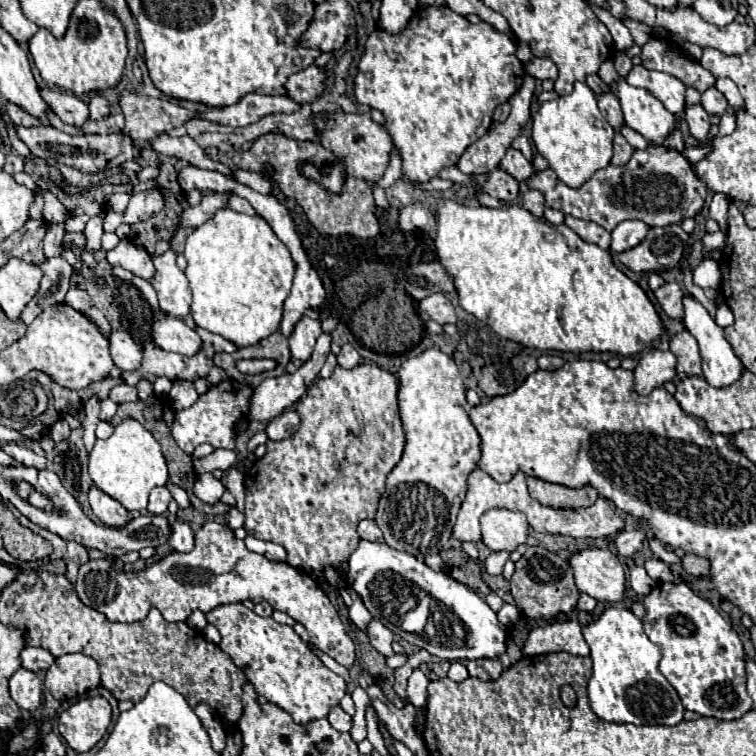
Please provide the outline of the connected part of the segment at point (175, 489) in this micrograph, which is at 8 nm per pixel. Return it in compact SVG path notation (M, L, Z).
M167 484L167 486L169 486L169 490L171 490L175 502L179 504L179 508L189 508L189 506L191 506L191 504L189 504L189 498L187 498L187 494L185 494L183 488L179 488L179 486L175 486L175 484Z

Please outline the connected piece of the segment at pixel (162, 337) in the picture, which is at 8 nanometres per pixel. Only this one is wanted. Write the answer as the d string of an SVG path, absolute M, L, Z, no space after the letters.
M163 316L153 324L153 340L159 348L183 356L195 356L203 344L193 328L173 316Z

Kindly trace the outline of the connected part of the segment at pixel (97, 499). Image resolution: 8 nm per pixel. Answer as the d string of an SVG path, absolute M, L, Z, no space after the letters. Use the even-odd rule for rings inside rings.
M91 486L89 502L91 502L91 508L93 508L95 516L97 516L105 526L123 528L123 526L131 520L131 518L129 518L129 512L127 512L117 500L113 500L111 496L107 496L105 492L101 492L101 490L95 488L95 486Z

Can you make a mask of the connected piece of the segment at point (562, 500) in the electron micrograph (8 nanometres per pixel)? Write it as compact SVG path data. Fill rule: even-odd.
M527 478L529 484L529 494L539 502L549 508L589 508L597 500L597 492L591 486L585 486L581 490L557 486L543 482L539 478Z

